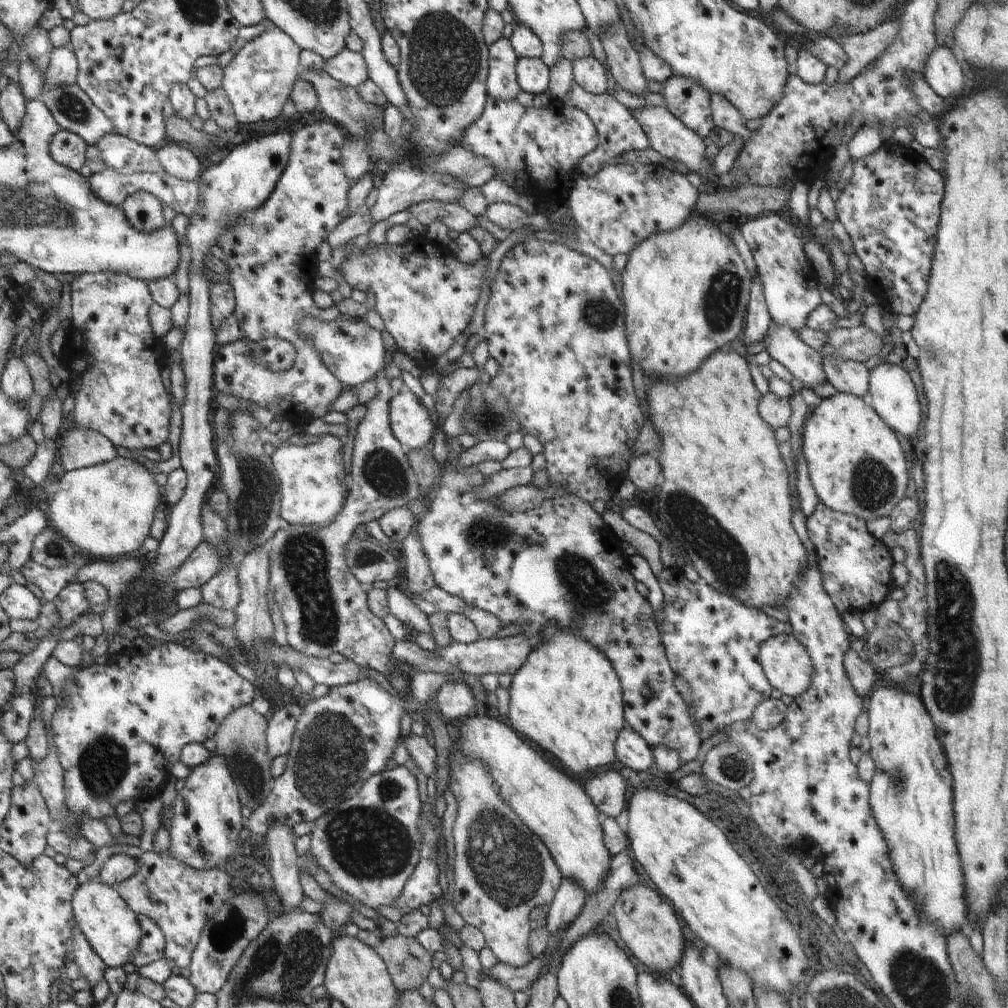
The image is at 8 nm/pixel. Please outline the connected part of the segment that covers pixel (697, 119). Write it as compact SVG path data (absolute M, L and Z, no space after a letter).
M672 74L662 82L660 94L671 114L698 136L708 137L715 127L710 109L711 96L696 80Z

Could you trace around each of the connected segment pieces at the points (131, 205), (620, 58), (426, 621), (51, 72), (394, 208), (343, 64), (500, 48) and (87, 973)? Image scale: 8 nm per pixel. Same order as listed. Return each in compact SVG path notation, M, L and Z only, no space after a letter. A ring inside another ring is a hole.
M134 192L120 204L126 220L138 232L152 232L166 225L162 203L148 192Z
M616 22L600 36L600 41L606 51L608 71L616 84L636 96L648 94L649 81L642 73L640 58L628 40L623 22Z
M388 588L388 590L386 590L386 597L388 600L389 614L402 622L402 624L407 628L409 632L413 633L414 635L419 635L421 633L431 633L434 638L434 634L432 633L432 626L430 626L430 618L426 616L422 610L418 609L418 606L416 606L413 600L410 600L408 595L404 594L404 592L402 592L402 590L399 588Z
M70 45L53 48L48 70L46 70L46 84L54 86L68 86L75 84L78 77L76 54Z
M385 169L385 178L378 188L378 200L374 207L370 208L372 224L378 224L388 219L392 214L407 210L410 206L420 204L424 201L439 201L442 203L458 202L458 198L466 192L464 184L450 176L450 174L426 174L420 170Z
M347 47L334 56L332 60L324 62L323 72L344 86L355 89L368 80L367 67L360 53L351 52Z
M500 38L488 50L487 94L500 100L516 99L521 91L515 74L518 56L512 50L509 40Z
M77 923L72 926L71 954L73 955L74 963L80 969L81 978L88 980L90 987L93 988L100 980L104 979L106 964L96 956Z

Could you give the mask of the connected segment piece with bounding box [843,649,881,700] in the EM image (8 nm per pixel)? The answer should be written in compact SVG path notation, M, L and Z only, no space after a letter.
M849 649L844 654L844 668L854 690L860 694L860 697L867 700L868 694L872 692L872 688L877 684L876 681L881 678L872 666L866 661L860 659L858 653Z

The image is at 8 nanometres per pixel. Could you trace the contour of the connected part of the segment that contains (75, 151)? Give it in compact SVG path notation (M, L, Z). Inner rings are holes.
M61 129L54 134L49 152L52 159L58 164L79 172L85 165L85 154L88 147L80 136Z

